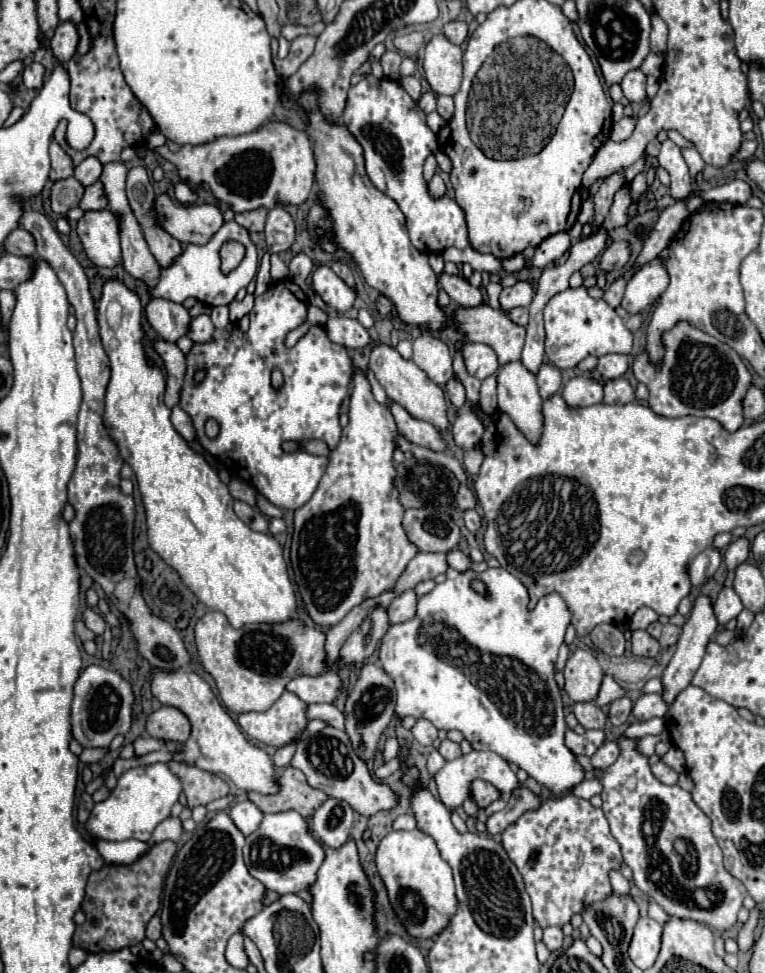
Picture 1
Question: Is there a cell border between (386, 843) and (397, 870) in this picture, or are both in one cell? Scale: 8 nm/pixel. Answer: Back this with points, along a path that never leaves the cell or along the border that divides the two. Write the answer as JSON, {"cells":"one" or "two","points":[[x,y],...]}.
{"cells":"one","points":[[399,866]]}

